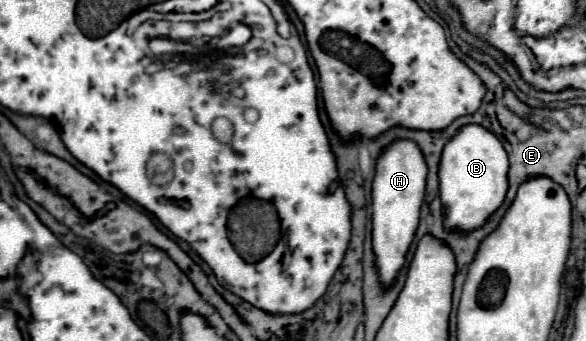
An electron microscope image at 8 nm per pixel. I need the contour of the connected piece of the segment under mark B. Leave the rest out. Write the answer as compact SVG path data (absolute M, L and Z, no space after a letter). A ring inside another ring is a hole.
M479 124L463 126L457 136L443 148L439 166L439 196L445 210L445 232L469 234L481 228L507 196L507 170L507 152L497 136Z

